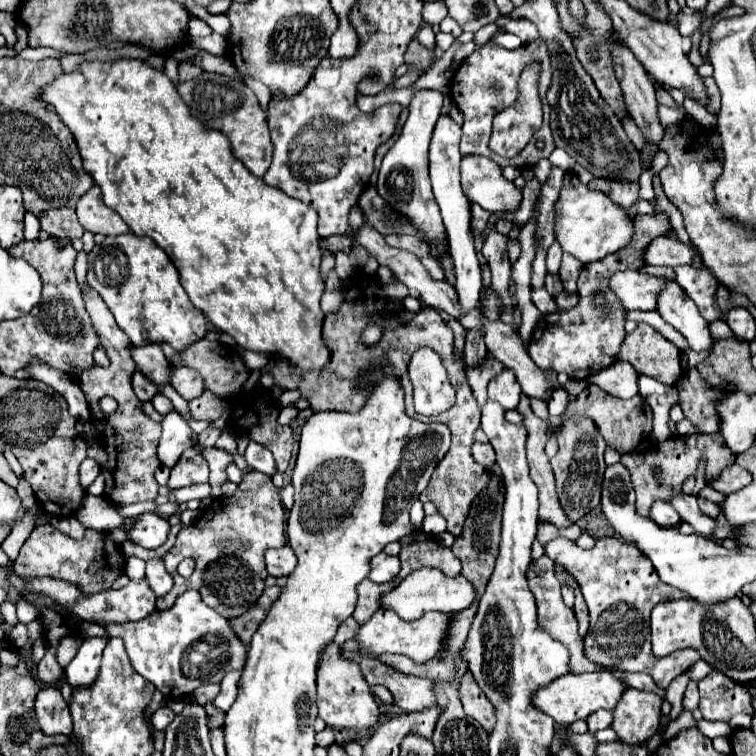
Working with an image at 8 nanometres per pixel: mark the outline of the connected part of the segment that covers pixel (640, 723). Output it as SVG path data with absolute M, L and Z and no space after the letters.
M628 688L624 692L622 700L618 702L618 706L614 710L614 720L612 720L612 730L616 732L618 740L634 746L634 744L642 744L648 738L652 738L658 732L658 726L660 726L660 704L662 704L662 698L658 698L652 692Z

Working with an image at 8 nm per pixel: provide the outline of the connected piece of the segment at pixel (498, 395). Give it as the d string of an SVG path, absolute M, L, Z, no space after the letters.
M504 368L488 384L488 398L500 402L506 410L514 410L518 406L520 394L522 394L522 390L520 390L520 384L516 382L516 374L508 368Z

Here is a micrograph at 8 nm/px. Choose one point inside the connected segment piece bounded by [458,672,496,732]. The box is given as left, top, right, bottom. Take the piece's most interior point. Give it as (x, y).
(475, 705)

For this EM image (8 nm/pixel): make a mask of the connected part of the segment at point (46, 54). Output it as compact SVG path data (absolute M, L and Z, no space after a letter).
M27 46L19 53L21 58L29 61L40 61L46 58L60 58L64 55L67 55L67 53L52 48L32 48L30 46Z

